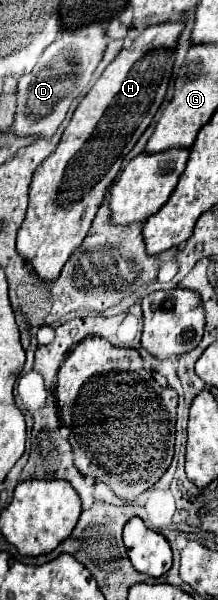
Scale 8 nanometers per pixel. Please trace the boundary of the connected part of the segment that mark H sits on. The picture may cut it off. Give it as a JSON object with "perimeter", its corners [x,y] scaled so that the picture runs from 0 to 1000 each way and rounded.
{"perimeter":[[[839,35],[693,42],[592,78],[564,78],[353,175],[252,255],[161,282],[124,362],[78,388],[78,418],[142,435],[188,465],[252,468],[271,462],[298,435],[381,405],[573,258],[693,208],[784,135],[803,78],[839,45]]]}

